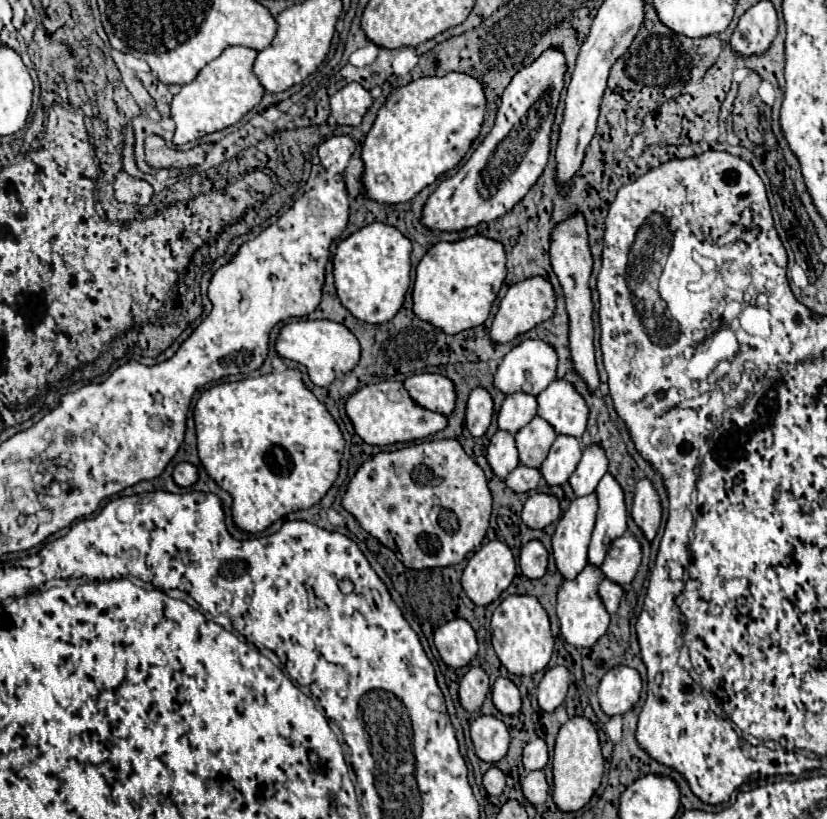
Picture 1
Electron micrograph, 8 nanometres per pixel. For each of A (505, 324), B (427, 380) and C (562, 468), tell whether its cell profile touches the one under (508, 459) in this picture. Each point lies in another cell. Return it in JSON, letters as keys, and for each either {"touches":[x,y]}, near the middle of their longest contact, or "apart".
{"A":"apart","B":"apart","C":"apart"}

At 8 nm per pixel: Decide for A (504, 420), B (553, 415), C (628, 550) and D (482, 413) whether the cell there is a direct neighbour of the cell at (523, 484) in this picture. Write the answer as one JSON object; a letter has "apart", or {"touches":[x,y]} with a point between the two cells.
{"A":"apart","B":"apart","C":"apart","D":"apart"}

